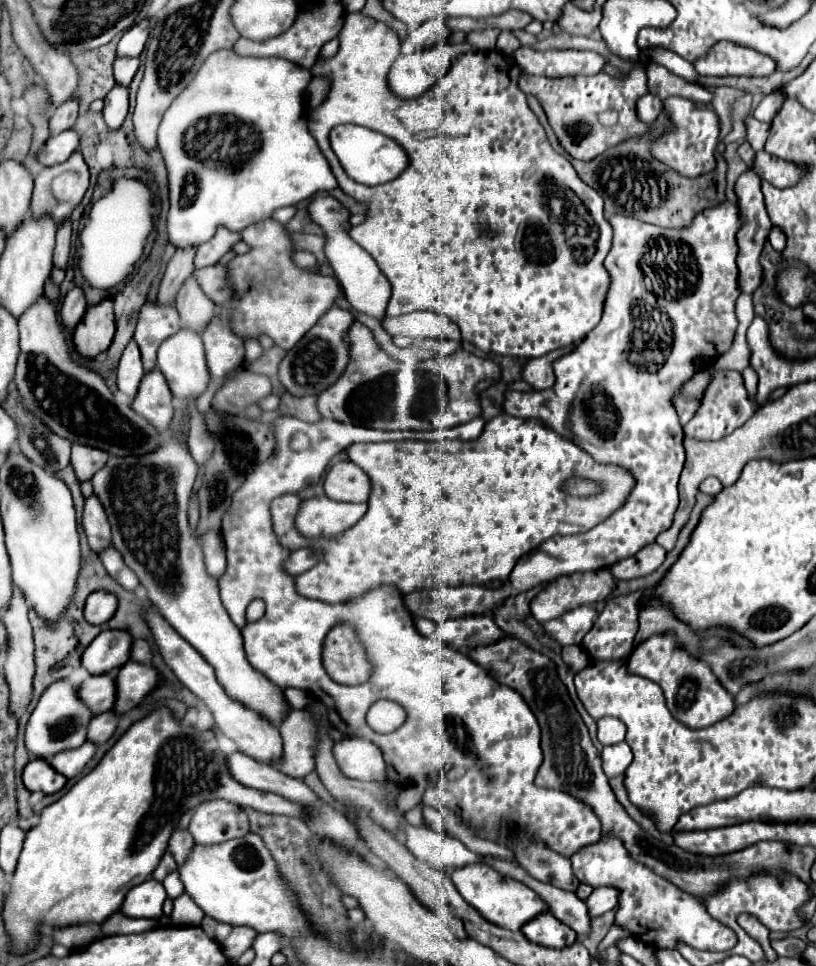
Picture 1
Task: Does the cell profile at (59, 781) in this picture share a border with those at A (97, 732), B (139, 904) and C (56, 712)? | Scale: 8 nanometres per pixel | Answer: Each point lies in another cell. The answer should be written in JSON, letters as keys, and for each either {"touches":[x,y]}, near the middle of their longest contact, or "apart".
{"A":"apart","B":"apart","C":{"touches":[40,758]}}

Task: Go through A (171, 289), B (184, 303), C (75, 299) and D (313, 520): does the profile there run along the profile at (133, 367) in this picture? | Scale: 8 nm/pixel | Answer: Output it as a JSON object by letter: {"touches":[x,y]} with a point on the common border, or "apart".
{"A":"apart","B":"apart","C":"apart","D":"apart"}

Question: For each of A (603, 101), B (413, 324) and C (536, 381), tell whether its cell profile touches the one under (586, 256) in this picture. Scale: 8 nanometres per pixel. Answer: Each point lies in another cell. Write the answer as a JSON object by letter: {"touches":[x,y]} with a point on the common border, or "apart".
{"A":{"touches":[560,144]},"B":{"touches":[431,311]},"C":{"touches":[552,351]}}

